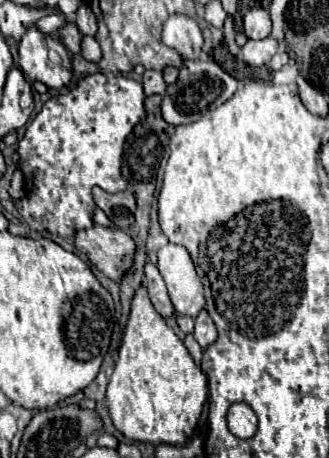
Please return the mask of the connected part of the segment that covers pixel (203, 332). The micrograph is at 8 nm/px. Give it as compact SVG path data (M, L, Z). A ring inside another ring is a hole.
M205 309L195 317L193 337L197 339L197 343L201 345L201 349L209 347L209 345L217 339L217 329L215 329L215 325L213 325L213 319L207 315Z

